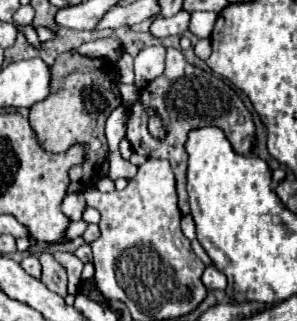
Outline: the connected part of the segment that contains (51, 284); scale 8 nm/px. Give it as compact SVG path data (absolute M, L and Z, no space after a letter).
M42 254L40 256L40 264L42 264L42 276L40 280L56 294L66 296L68 294L68 276L66 270L54 260L52 254Z

